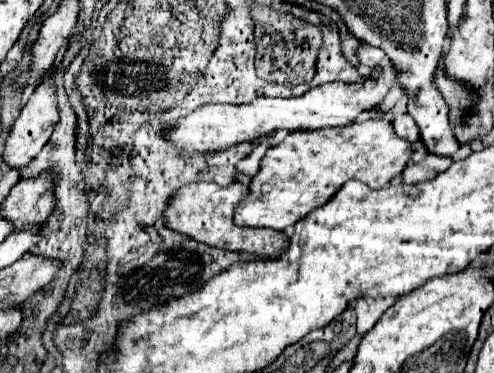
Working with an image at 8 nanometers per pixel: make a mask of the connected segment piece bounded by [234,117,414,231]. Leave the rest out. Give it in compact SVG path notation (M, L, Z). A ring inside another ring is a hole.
M386 117L366 119L348 127L292 131L282 143L268 149L260 161L260 173L252 179L250 195L236 207L236 223L242 227L270 227L284 231L314 209L322 207L348 181L358 179L380 189L400 175L414 155L414 143L398 137Z

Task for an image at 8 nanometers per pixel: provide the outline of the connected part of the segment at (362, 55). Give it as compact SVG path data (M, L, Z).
M362 45L360 49L358 49L358 59L360 59L360 63L364 63L364 65L368 65L368 67L376 67L376 65L380 65L382 63L382 59L386 57L386 53L382 51L382 49L378 49L378 47L372 47L372 45Z

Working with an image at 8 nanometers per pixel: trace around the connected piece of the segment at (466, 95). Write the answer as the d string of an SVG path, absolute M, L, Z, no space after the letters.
M442 69L436 71L434 83L450 107L450 123L454 127L466 125L466 117L472 113L478 93L468 83L448 77Z

